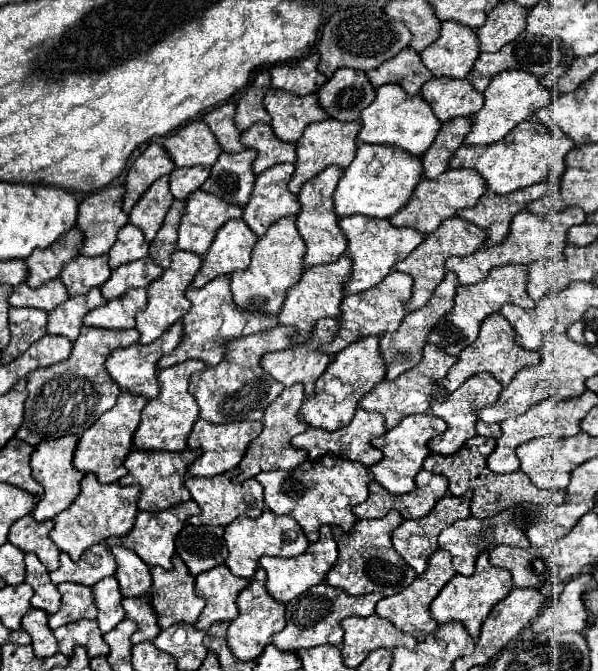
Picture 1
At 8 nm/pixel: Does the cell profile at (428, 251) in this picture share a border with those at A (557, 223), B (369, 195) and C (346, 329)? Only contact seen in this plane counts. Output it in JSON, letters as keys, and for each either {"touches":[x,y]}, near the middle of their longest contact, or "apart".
{"A":{"touches":[458,255]},"B":"apart","C":{"touches":[411,286]}}

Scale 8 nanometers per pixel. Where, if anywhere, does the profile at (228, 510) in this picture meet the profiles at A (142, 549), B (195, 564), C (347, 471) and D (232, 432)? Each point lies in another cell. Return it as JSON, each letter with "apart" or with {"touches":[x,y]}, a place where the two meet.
{"A":{"touches":[197,505]},"B":{"touches":[205,525]},"C":{"touches":[262,491]},"D":{"touches":[205,476]}}

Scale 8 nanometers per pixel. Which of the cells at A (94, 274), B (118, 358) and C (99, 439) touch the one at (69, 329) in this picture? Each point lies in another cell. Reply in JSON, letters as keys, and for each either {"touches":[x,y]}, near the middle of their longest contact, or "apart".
{"A":{"touches":[84,293]},"B":"apart","C":"apart"}

